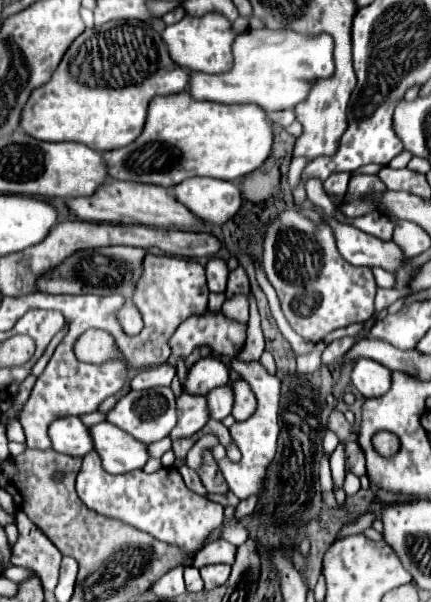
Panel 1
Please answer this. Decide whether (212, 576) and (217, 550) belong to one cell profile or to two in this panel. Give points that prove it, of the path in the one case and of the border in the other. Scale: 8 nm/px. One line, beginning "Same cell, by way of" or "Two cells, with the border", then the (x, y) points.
Two cells, with the border (199, 569), (201, 569), (203, 566), (213, 564), (226, 564), (231, 566)

